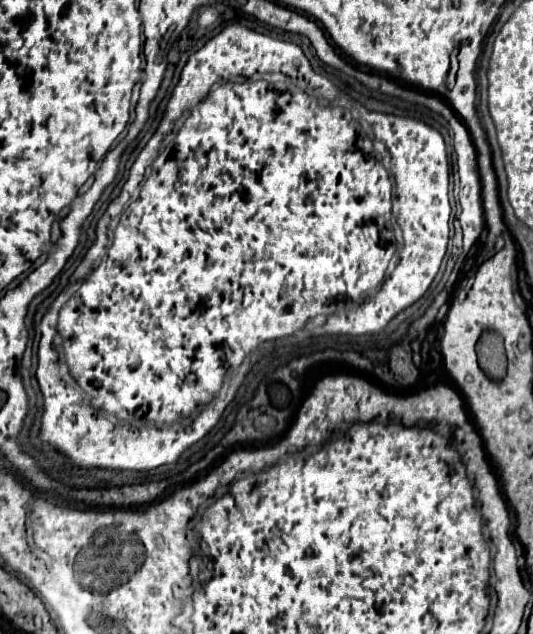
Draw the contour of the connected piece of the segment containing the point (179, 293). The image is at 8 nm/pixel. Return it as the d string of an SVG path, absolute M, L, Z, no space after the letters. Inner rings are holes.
M229 24L229 26L225 26L225 28L223 28L223 30L221 30L221 32L219 32L219 34L217 34L217 36L213 36L213 38L211 38L211 40L207 40L207 42L205 42L205 46L203 46L203 48L199 48L199 50L197 50L197 52L195 52L195 54L193 54L193 56L189 56L189 60L187 60L187 64L185 64L185 68L183 68L183 72L181 72L181 80L179 80L179 84L177 84L177 85L176 85L176 87L175 87L175 88L174 88L174 90L173 90L173 93L172 93L172 94L171 94L171 97L170 97L170 99L169 99L169 101L168 101L168 103L167 103L167 107L166 107L166 109L165 109L165 112L164 112L164 114L163 114L163 117L162 117L162 118L161 118L161 122L159 122L159 126L158 126L158 128L157 128L157 130L156 130L156 132L155 132L155 133L154 133L154 134L153 134L153 136L152 136L152 137L151 137L151 138L150 138L150 140L149 140L149 141L148 141L148 142L147 142L147 144L146 144L146 146L145 146L145 148L143 148L143 149L142 149L142 151L141 151L141 152L140 152L140 153L139 153L139 155L138 155L138 156L137 156L137 158L136 158L136 160L135 160L135 162L134 162L134 163L133 163L133 165L132 165L132 167L131 167L131 170L130 170L130 174L129 174L129 178L128 178L128 180L127 180L127 181L126 181L126 183L125 183L125 184L124 184L124 186L123 186L123 188L122 188L122 190L121 190L121 192L120 192L120 194L119 194L119 195L118 195L118 197L117 197L117 198L115 198L115 199L114 199L114 200L113 200L113 201L112 201L112 202L111 202L111 203L110 203L110 204L109 204L109 206L108 206L108 207L107 207L107 210L106 210L106 212L105 212L105 213L104 213L104 214L103 214L103 216L102 216L102 217L101 217L101 219L100 219L100 220L99 220L99 222L98 222L98 224L97 224L97 227L96 227L96 237L95 237L95 241L94 241L94 243L93 243L93 245L92 245L92 246L91 246L91 248L90 248L90 249L89 249L89 250L88 250L88 251L87 251L87 253L86 253L86 254L85 254L85 257L84 257L84 259L82 259L82 261L81 261L81 263L80 263L80 265L79 265L79 267L77 267L77 269L76 269L76 270L75 270L75 272L74 272L74 273L73 273L73 275L72 275L72 277L71 277L71 281L72 281L72 280L73 280L73 278L74 278L74 281L81 281L81 286L79 286L79 290L77 290L77 292L75 292L75 294L73 294L73 296L71 296L71 298L69 298L69 300L67 300L67 302L65 302L65 306L63 306L63 308L61 308L61 310L59 310L59 320L57 320L57 322L56 322L56 321L54 321L54 320L56 320L56 319L51 319L51 320L50 320L50 319L47 319L47 318L48 318L48 316L46 316L46 315L51 315L51 316L52 316L52 317L53 317L53 314L51 314L51 311L49 311L49 310L51 310L51 308L49 308L49 309L47 309L47 313L46 313L46 314L45 314L45 315L44 315L44 317L43 317L43 319L42 319L42 320L41 320L41 322L40 322L40 323L39 323L39 325L38 325L38 326L39 326L39 327L38 327L38 328L39 328L39 329L40 329L40 330L41 330L41 331L42 331L42 336L41 336L41 339L40 339L40 342L39 342L39 346L38 346L38 367L37 367L37 371L36 371L36 374L35 374L35 377L36 377L36 379L37 379L37 382L38 382L38 384L39 384L39 388L41 388L41 394L43 394L43 414L41 414L41 430L39 430L39 440L41 440L41 442L45 442L45 444L49 444L49 446L53 446L53 448L55 448L55 450L57 450L57 452L59 452L59 454L61 454L61 456L63 456L63 458L67 458L67 460L69 460L69 464L71 464L71 466L75 466L75 468L101 468L101 470L135 470L135 472L143 472L143 470L153 470L153 468L159 468L159 466L163 466L163 464L173 464L173 462L177 462L177 458L179 458L179 456L181 456L181 454L183 454L183 452L185 452L185 450L187 450L187 448L191 448L191 446L193 446L193 444L195 444L195 442L199 442L199 440L201 440L201 438L203 438L203 436L205 436L205 434L209 434L209 432L211 432L211 428L213 428L213 426L215 426L215 424L217 424L217 422L219 422L219 420L220 420L220 419L221 419L221 417L222 417L222 416L223 416L223 412L224 412L224 411L225 411L225 409L226 409L226 408L227 408L227 404L230 404L230 403L231 403L231 402L232 402L232 401L233 401L233 400L234 400L234 398L235 398L235 396L236 396L236 394L237 394L237 391L238 391L238 389L239 389L239 388L240 388L240 386L241 386L241 385L242 385L242 384L243 384L243 382L244 382L244 378L245 378L245 376L246 376L246 374L247 374L247 372L248 372L248 370L249 370L249 368L251 368L251 367L252 367L252 366L253 366L253 364L255 364L255 363L256 363L256 361L257 361L257 359L258 359L258 362L259 362L259 361L260 361L260 358L261 358L261 356L259 356L259 355L258 355L258 354L257 354L257 355L256 355L256 356L252 356L252 357L251 357L251 359L250 359L250 360L246 360L246 361L244 361L244 363L243 363L243 360L245 360L245 358L249 358L249 356L251 356L251 354L253 354L253 350L257 350L257 348L259 348L259 346L261 346L261 344L263 344L263 342L267 342L267 340L277 340L277 338L287 338L287 336L293 336L293 334L295 334L295 332L299 332L299 333L297 333L297 345L298 345L298 344L300 344L300 343L301 343L301 342L302 342L302 341L304 341L304 340L305 340L305 339L307 339L307 338L310 338L310 337L313 337L313 336L323 336L323 335L331 335L331 336L338 336L338 335L343 335L343 336L347 336L347 334L349 334L349 336L363 336L363 334L381 334L381 332L383 332L383 330L385 330L385 326L387 326L387 324L389 324L389 322L391 322L391 318L395 318L395 316L397 316L397 314L399 314L399 312L401 312L401 310L405 310L405 308L407 308L407 306L411 306L411 304L415 304L415 302L417 302L417 300L419 300L419 298L421 298L421 296L423 296L423 294L425 294L425 292L427 292L427 288L429 288L429 286L431 286L431 282L433 282L433 278L435 278L435 274L437 274L437 270L439 270L439 266L441 266L441 260L443 260L443 258L441 258L441 254L443 254L443 256L445 256L445 250L447 250L447 245L448 245L448 242L449 242L449 218L451 218L451 212L452 212L452 209L451 209L451 204L449 204L449 158L447 158L447 146L445 146L445 140L443 140L443 136L441 136L441 134L439 134L439 132L437 132L437 130L435 130L435 128L433 128L433 126L429 126L429 124L425 124L425 122L423 122L423 120L417 120L417 118L411 118L411 116L395 116L395 114L383 114L383 112L363 112L363 116L365 116L365 118L367 118L367 120L369 120L369 122L371 122L371 126L373 126L373 133L374 133L374 135L375 135L375 139L377 139L377 140L373 140L373 144L374 144L374 151L373 151L373 152L372 152L372 153L370 153L370 154L365 154L365 152L363 152L363 150L361 150L361 148L359 148L359 146L357 146L357 138L359 138L359 136L357 136L357 126L359 126L359 122L357 122L357 120L355 120L355 118L353 118L353 116L351 116L351 112L349 112L349 110L347 110L347 108L345 108L345 106L343 106L343 108L341 108L341 106L337 106L337 104L333 104L333 102L329 102L329 100L323 100L323 98L319 98L319 96L313 96L313 92L309 92L309 94L307 94L307 92L303 92L303 88L299 88L299 86L297 86L297 84L295 84L295 82L291 82L291 80L289 80L289 82L275 82L275 84L269 84L269 82L265 82L265 80L257 80L257 82L253 82L253 80L251 80L251 78L249 78L249 76L253 76L253 74L255 74L255 72L283 72L283 74L287 74L287 76L289 76L289 78L291 78L291 80L293 80L293 78L297 78L297 76L303 76L303 78L307 78L307 82L309 82L309 86L311 86L311 88L317 88L317 90L319 90L319 92L321 92L321 96L325 96L325 98L329 98L329 100L335 100L335 98L337 98L337 88L335 88L335 84L333 84L333 82L329 82L329 80L325 80L325 78L323 78L323 76L319 76L319 74L315 74L315 72L313 72L313 70L311 70L311 64L309 64L309 60L307 60L307 58L305 58L305 54L303 54L303 50L301 50L301 48L299 48L299 46L295 46L295 44L289 44L289 42L283 42L283 40L275 40L275 38L271 38L271 36L265 36L265 34L259 34L259 32L255 32L255 30L251 30L251 28L247 28L247 26L243 26L243 24ZM235 76L245 76L245 80L243 80L243 82L223 82L223 84L221 84L221 80L227 80L227 78L229 78L229 80L235 80ZM189 108L193 108L193 110L191 110L191 114L189 114L189 118L187 118L187 120L185 120L185 124L183 124L183 128L179 128L179 132L177 132L177 134L175 134L175 138L173 138L173 142L169 142L169 144L167 144L167 146L165 146L165 148L163 148L163 150L160 150L160 149L161 149L161 147L162 147L162 141L163 141L163 138L165 138L165 136L167 136L167 134L169 134L169 132L171 132L171 128L173 128L173 122L175 122L175 120L177 120L177 118L179 118L179 116L181 116L181 114L183 114L183 112L185 112L185 110L189 110ZM149 168L151 168L151 174L149 174L149 176L147 176L147 178L145 178L145 174L146 174L146 172L147 172L147 171L146 171L146 170L149 170ZM133 190L139 190L139 194L137 194L137 196L133 196L133 194L131 194L131 192L133 192ZM109 226L113 226L113 228L115 228L115 230L113 230L113 244L111 244L111 248L109 248L109 250L108 250L108 247L109 247L109 238L108 238L108 232L109 232L109 230L108 230L108 227L109 227ZM339 306L343 306L343 312L337 312L337 308L339 308ZM59 336L61 336L61 342L63 342L63 344L61 344L61 346L63 346L63 356L65 356L65 366L67 366L67 370L69 370L69 376L71 376L71 378L73 378L73 380L75 380L75 382L77 382L77 384L69 384L69 376L65 376L65 374L61 374L61 376L57 376L57 368L61 368L61 362L59 362L59 354L55 354L55 356L54 356L54 355L53 355L53 352L50 352L50 351L49 351L49 350L52 350L52 348L54 348L54 345L55 345L55 341L54 341L54 340L55 340L55 339L58 339L58 338L59 338ZM231 368L233 368L233 370L236 370L236 371L235 371L235 372L234 372L234 374L233 374L233 375L235 375L235 376L233 376L233 378L231 378L231 380L230 380L230 381L229 381L229 387L227 387L227 396L223 396L223 390L221 390L221 388L223 388L223 382L225 382L225 378L227 378L227 374L229 374L229 372L231 372ZM73 386L79 386L79 388L81 388L81 390L83 390L83 392L85 392L85 394L87 394L87 396L77 396L77 392L69 392L69 388L73 388ZM97 416L101 416L101 420L109 420L109 424L113 424L113 428L109 428L109 426L105 426L105 424L97 424Z

